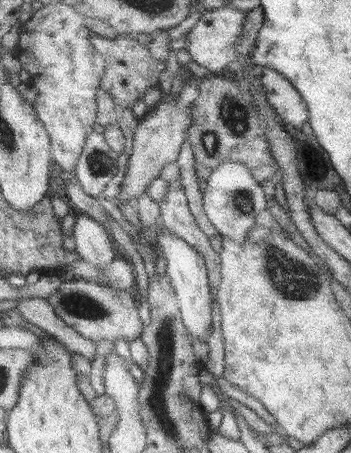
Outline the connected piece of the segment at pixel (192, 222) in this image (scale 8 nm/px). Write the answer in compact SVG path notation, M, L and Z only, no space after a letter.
M170 181L169 192L160 202L162 208L162 220L167 229L185 238L195 249L205 255L209 275L211 275L211 288L214 300L219 302L219 287L223 284L223 258L211 246L211 238L203 232L199 226L193 210L190 206L190 198L183 181Z

